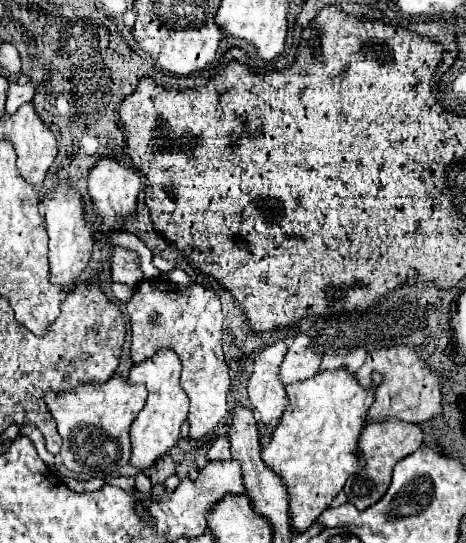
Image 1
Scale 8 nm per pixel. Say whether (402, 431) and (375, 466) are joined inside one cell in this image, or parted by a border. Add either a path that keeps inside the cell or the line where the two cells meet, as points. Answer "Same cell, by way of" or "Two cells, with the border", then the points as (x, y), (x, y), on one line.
Same cell, by way of (384, 449)

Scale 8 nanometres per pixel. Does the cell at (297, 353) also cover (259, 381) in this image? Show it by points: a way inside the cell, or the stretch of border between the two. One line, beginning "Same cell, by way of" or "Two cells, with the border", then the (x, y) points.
Two cells, with the border (285, 387), (283, 387), (282, 382), (280, 382), (279, 371), (284, 356), (286, 355), (287, 349), (289, 348), (289, 344)

